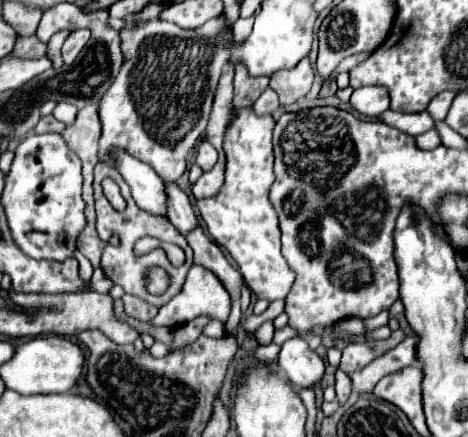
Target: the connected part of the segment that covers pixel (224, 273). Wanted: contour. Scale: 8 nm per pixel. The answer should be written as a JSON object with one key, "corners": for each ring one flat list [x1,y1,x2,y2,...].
{"corners":[[196,225,186,235,186,241,194,251,194,263,210,269,224,283,224,287,228,289,228,293,232,297,232,315,226,321,226,331,236,333,238,323,242,319,242,313,240,313,240,287,244,283,242,275,228,263,222,249,204,233,204,229,200,225]]}

